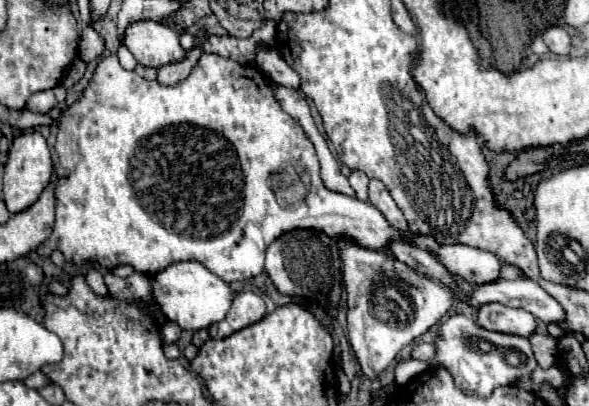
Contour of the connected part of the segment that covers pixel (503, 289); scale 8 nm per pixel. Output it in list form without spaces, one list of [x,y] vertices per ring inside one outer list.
[[[531,278],[521,280],[497,280],[497,284],[481,284],[469,298],[471,306],[483,306],[489,302],[501,302],[505,306],[523,308],[527,312],[533,312],[541,322],[553,322],[561,324],[565,320],[563,306],[547,294],[539,282]]]

